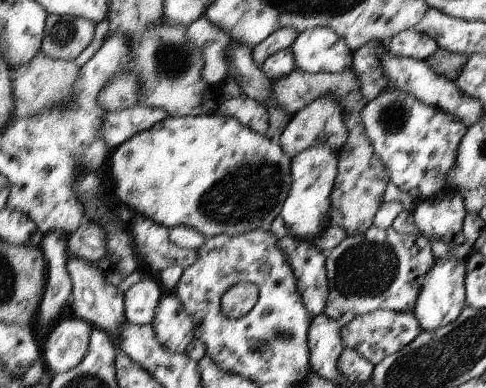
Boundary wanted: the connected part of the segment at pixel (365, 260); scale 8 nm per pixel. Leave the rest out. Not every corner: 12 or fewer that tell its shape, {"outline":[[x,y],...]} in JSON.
{"outline":[[372,225],[326,253],[323,313],[413,312],[430,240]]}

